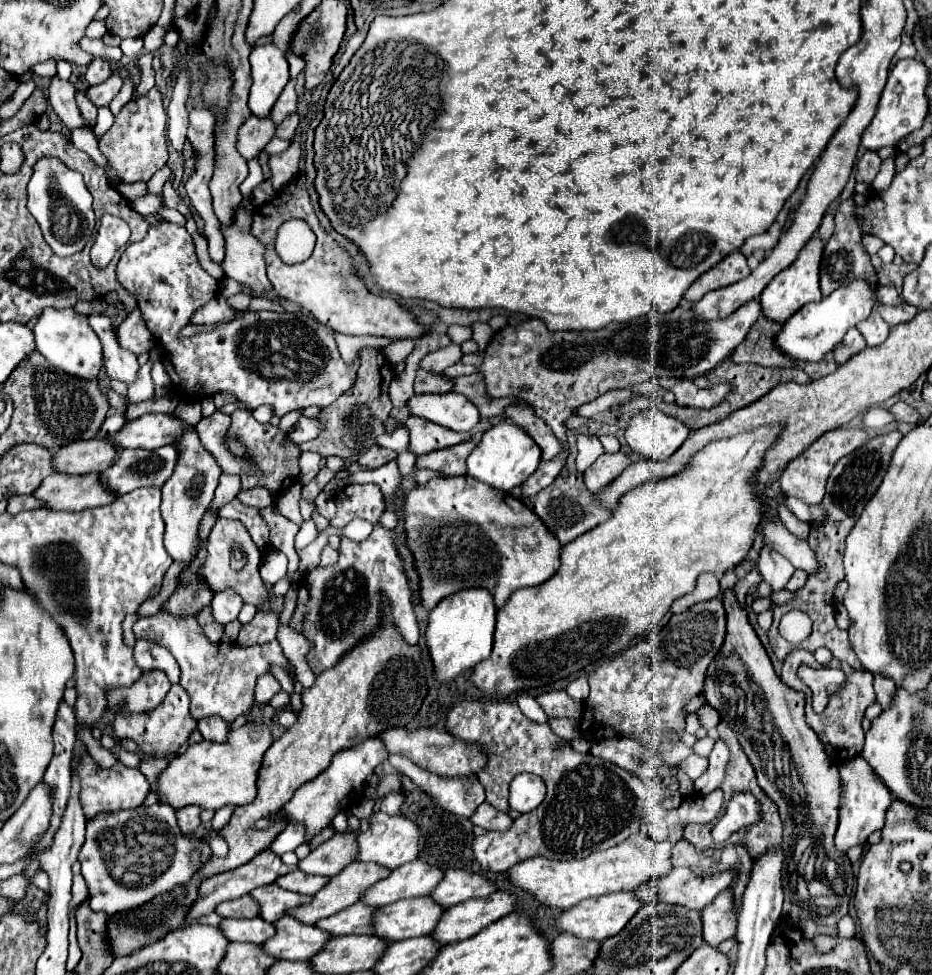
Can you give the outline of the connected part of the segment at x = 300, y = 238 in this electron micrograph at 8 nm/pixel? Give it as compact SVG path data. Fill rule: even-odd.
M289 219L277 229L275 249L287 263L303 263L311 257L315 247L315 233L303 219Z

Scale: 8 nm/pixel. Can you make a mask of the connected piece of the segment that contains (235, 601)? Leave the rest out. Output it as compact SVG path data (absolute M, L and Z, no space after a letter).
M225 589L221 593L215 593L215 597L211 601L211 607L213 607L215 621L227 625L229 621L237 619L237 615L243 607L243 599L233 589Z

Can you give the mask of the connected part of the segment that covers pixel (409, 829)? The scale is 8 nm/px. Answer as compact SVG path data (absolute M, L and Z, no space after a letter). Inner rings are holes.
M379 811L369 819L369 829L359 835L359 849L359 861L373 861L389 869L401 867L403 863L409 863L419 855L419 825L407 815L399 813L391 817Z

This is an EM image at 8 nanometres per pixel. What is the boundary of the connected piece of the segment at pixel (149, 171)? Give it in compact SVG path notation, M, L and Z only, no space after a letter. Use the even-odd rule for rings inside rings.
M153 87L147 95L129 101L115 117L113 127L99 139L101 153L125 183L149 181L155 171L167 163L167 113L163 109L161 93Z

